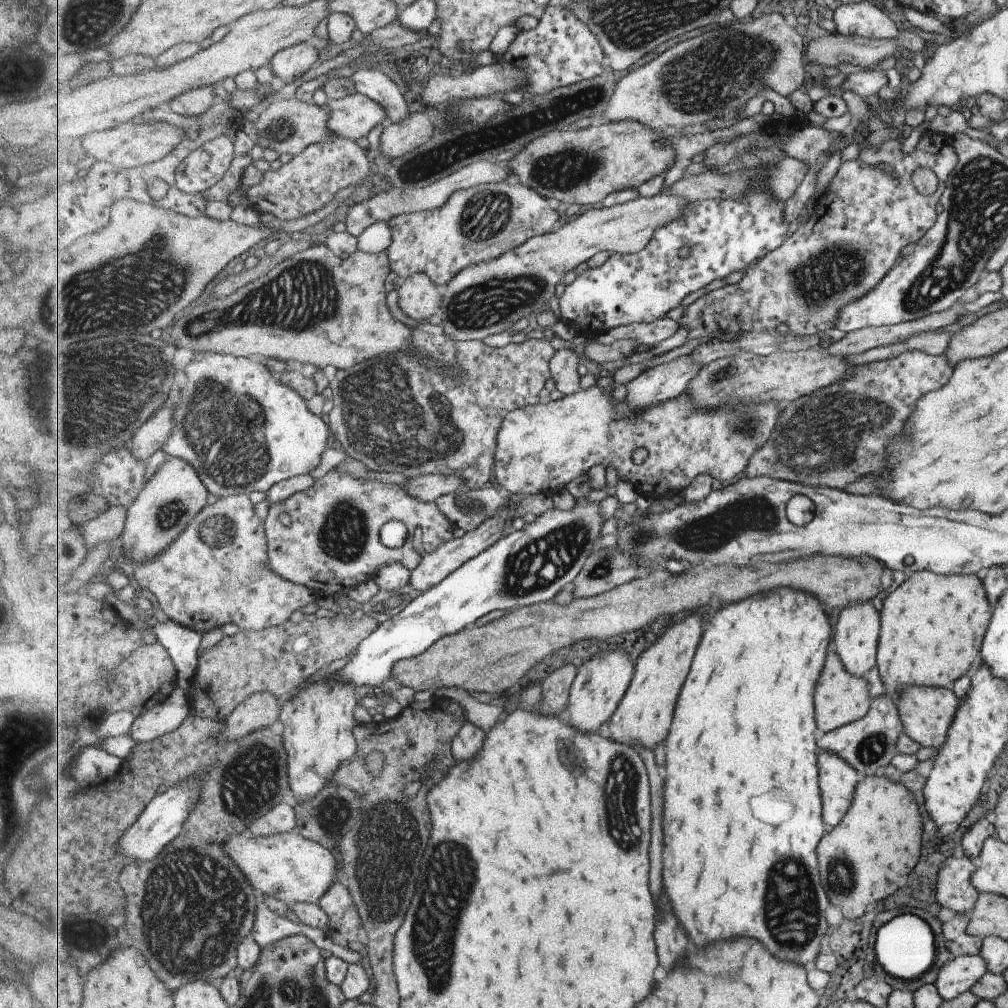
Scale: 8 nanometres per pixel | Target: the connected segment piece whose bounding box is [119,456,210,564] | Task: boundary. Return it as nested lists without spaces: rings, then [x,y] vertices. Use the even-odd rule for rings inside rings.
[[[169,456],[129,506],[124,534],[119,540],[125,557],[131,559],[131,564],[139,564],[161,554],[207,506],[209,493],[190,462]]]

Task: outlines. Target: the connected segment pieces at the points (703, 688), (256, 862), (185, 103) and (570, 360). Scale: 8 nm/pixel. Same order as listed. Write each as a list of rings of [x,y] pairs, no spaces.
[[[775,588],[771,592],[755,594],[747,600],[733,602],[723,606],[707,626],[707,636],[695,654],[695,664],[691,676],[683,686],[683,696],[679,696],[679,708],[675,710],[675,720],[671,726],[671,736],[667,738],[667,786],[665,786],[665,850],[663,850],[663,880],[665,890],[683,920],[683,926],[689,930],[691,938],[705,946],[715,940],[727,940],[733,936],[753,936],[763,940],[775,956],[781,960],[795,960],[809,964],[815,960],[819,950],[819,940],[827,928],[823,910],[827,906],[825,892],[817,876],[815,846],[823,836],[821,822],[821,802],[819,802],[819,784],[817,784],[817,744],[815,744],[815,682],[823,668],[825,648],[829,642],[829,624],[827,616],[821,610],[813,594],[793,588]]]
[[[295,831],[277,833],[268,837],[255,837],[249,832],[235,833],[228,836],[228,839],[222,844],[222,848],[235,861],[235,864],[238,864],[243,876],[247,877],[260,895],[276,898],[289,906],[302,902],[318,904],[319,899],[336,881],[337,866],[340,867],[340,863],[331,856],[331,850],[327,850],[317,841],[309,840]]]
[[[211,85],[190,90],[172,100],[168,105],[179,116],[201,116],[211,105],[219,101],[219,96]]]
[[[563,349],[551,359],[550,369],[557,390],[566,395],[572,395],[581,390],[579,377],[579,356],[570,349]]]

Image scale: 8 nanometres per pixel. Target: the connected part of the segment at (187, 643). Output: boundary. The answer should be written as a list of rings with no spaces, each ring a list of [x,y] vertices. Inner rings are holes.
[[[149,617],[145,623],[152,626],[150,631],[157,641],[164,645],[173,657],[178,670],[178,686],[183,692],[189,692],[193,673],[198,669],[203,633],[183,626],[174,620],[165,622],[152,621]]]

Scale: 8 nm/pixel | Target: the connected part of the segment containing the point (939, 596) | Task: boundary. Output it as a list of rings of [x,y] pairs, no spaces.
[[[915,572],[891,594],[887,594],[879,611],[880,629],[876,644],[876,667],[885,685],[885,694],[896,699],[896,692],[905,685],[947,687],[967,672],[979,656],[992,605],[987,600],[982,580],[977,576],[935,576],[931,572]]]

